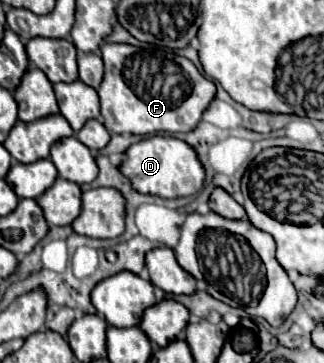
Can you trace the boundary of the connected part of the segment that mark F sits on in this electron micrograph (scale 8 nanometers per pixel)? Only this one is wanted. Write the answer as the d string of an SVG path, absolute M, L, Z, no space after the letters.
M103 43L101 57L105 63L105 75L97 93L101 99L103 125L111 133L149 135L149 133L191 131L195 129L203 111L215 97L215 83L203 77L189 59L175 55L169 49L141 49L141 47L123 45L123 43Z

